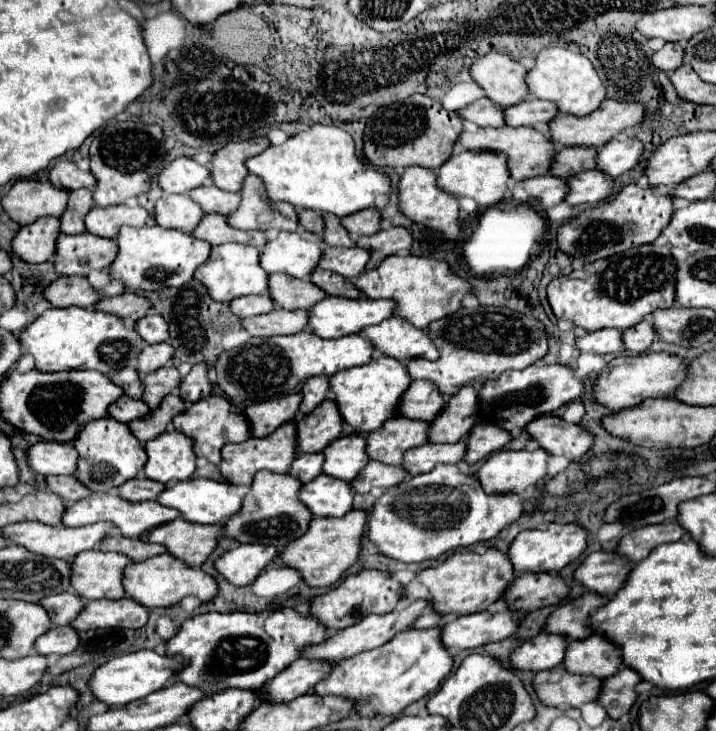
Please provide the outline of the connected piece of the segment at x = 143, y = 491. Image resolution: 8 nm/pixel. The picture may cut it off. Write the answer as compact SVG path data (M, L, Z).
M133 478L119 486L119 496L127 502L145 502L145 500L155 500L163 488L165 486L149 478Z

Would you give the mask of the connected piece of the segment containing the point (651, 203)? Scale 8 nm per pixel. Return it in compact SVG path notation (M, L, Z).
M629 184L603 204L583 210L579 216L559 226L557 244L563 254L581 258L585 264L589 264L601 258L609 258L613 254L621 254L633 246L653 242L661 234L663 226L669 224L671 214L673 214L673 198L655 196L655 188L651 186L639 188L637 184Z

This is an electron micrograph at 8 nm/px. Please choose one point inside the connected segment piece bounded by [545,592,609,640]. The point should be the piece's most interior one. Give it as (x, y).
(572, 619)

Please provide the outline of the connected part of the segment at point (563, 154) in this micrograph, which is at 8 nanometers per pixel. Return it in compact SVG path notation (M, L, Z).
M581 146L561 148L553 156L549 174L557 176L557 178L569 178L583 170L589 170L589 168L593 168L593 154L595 154L595 148L581 148Z

